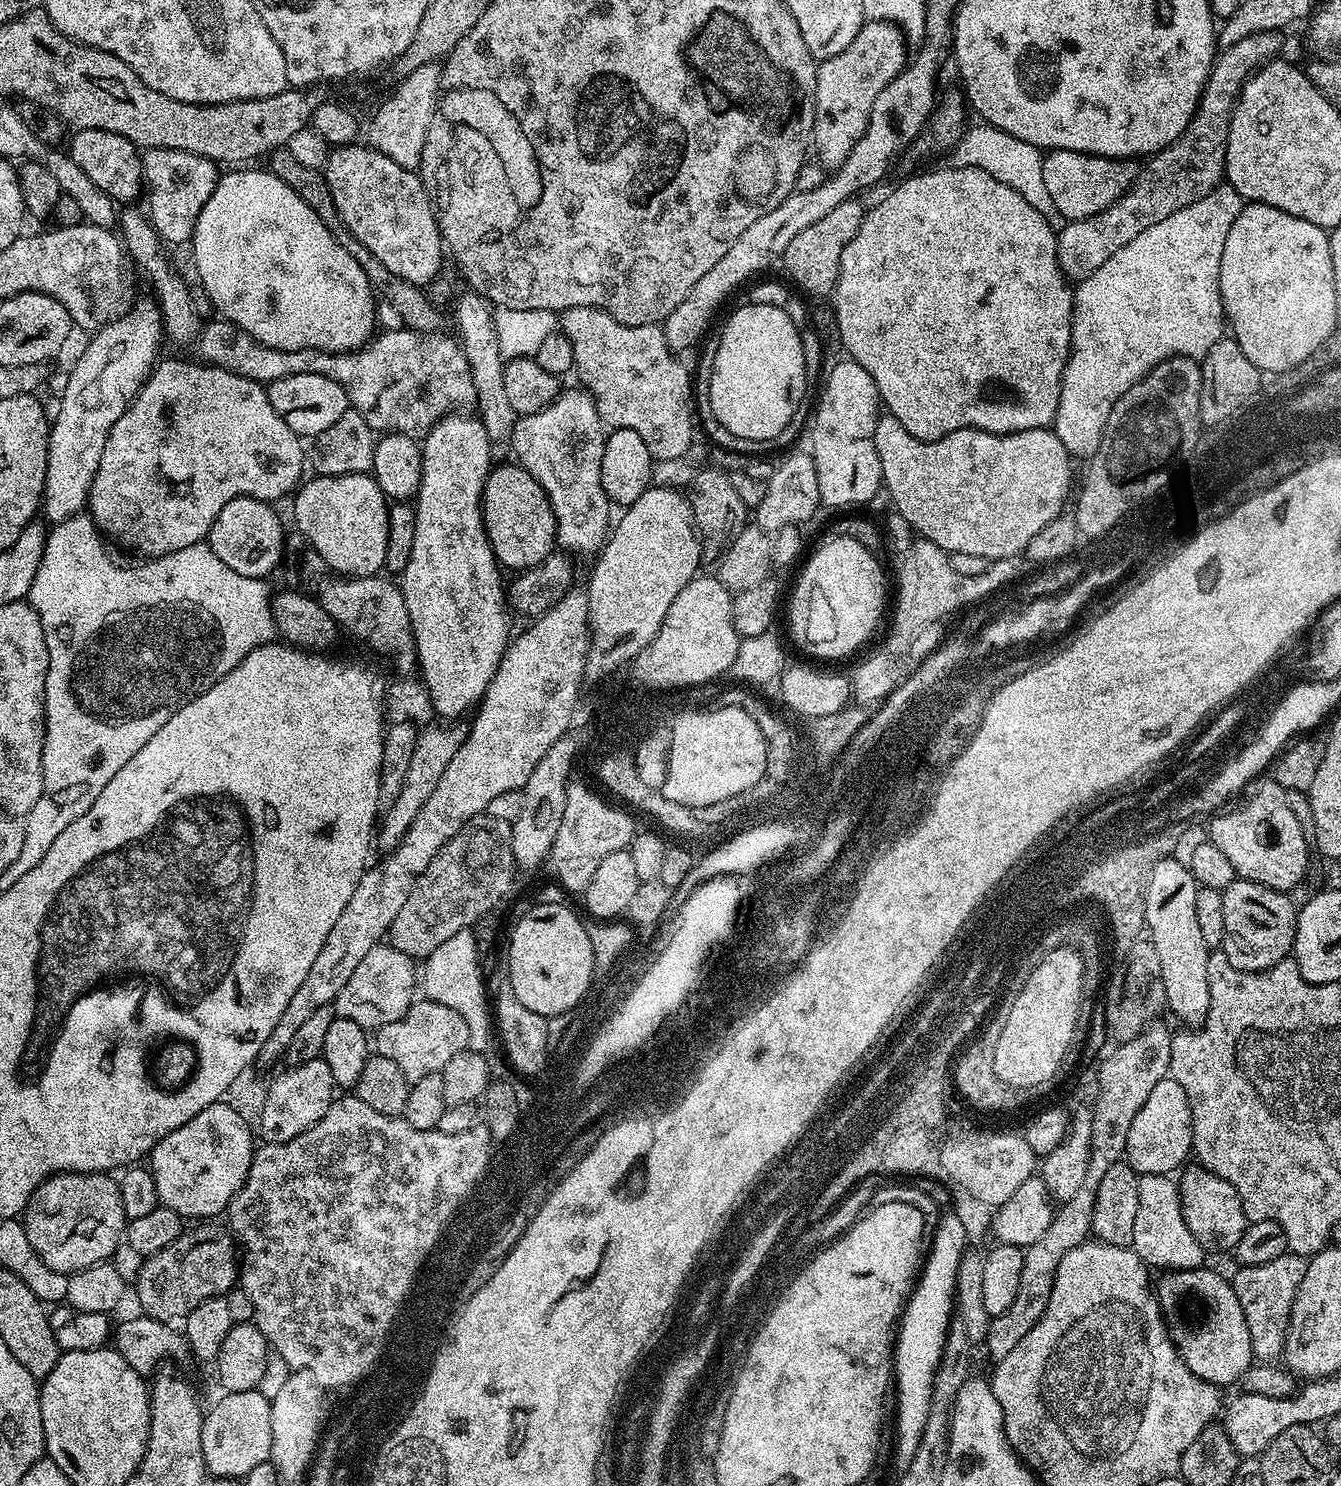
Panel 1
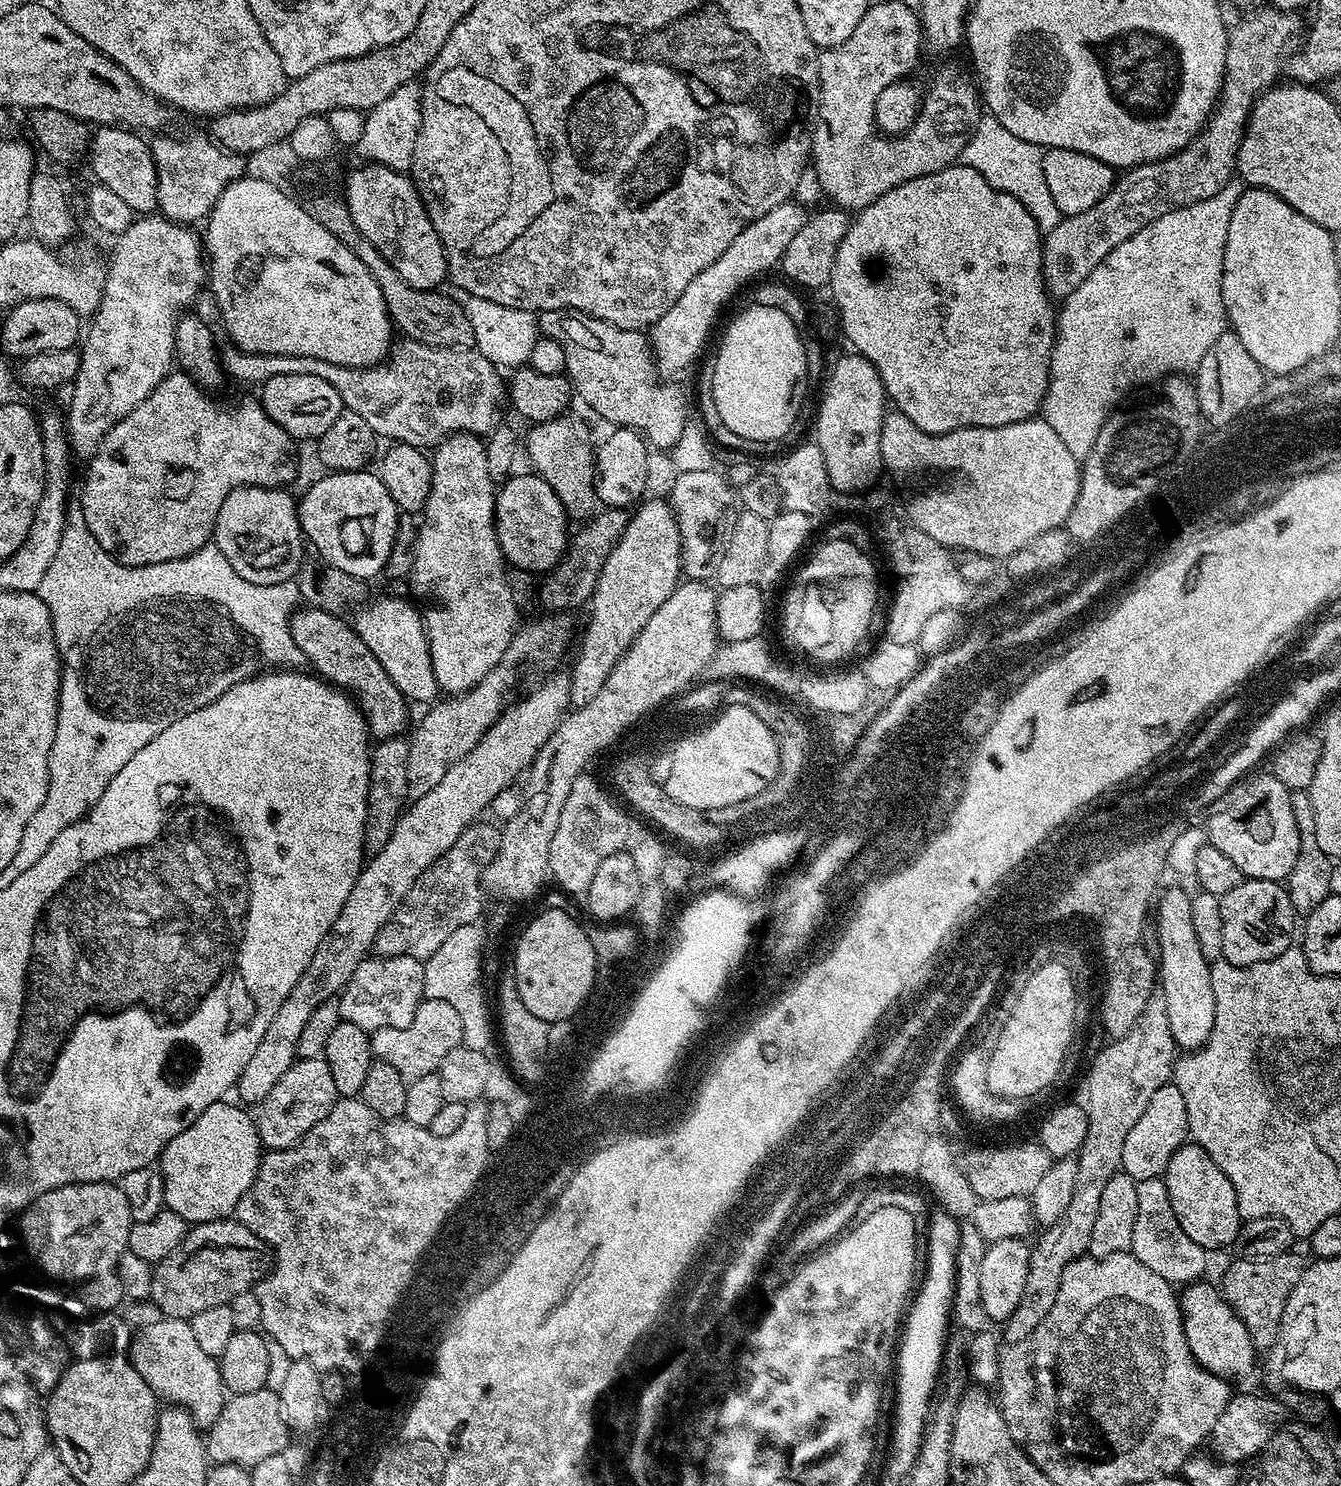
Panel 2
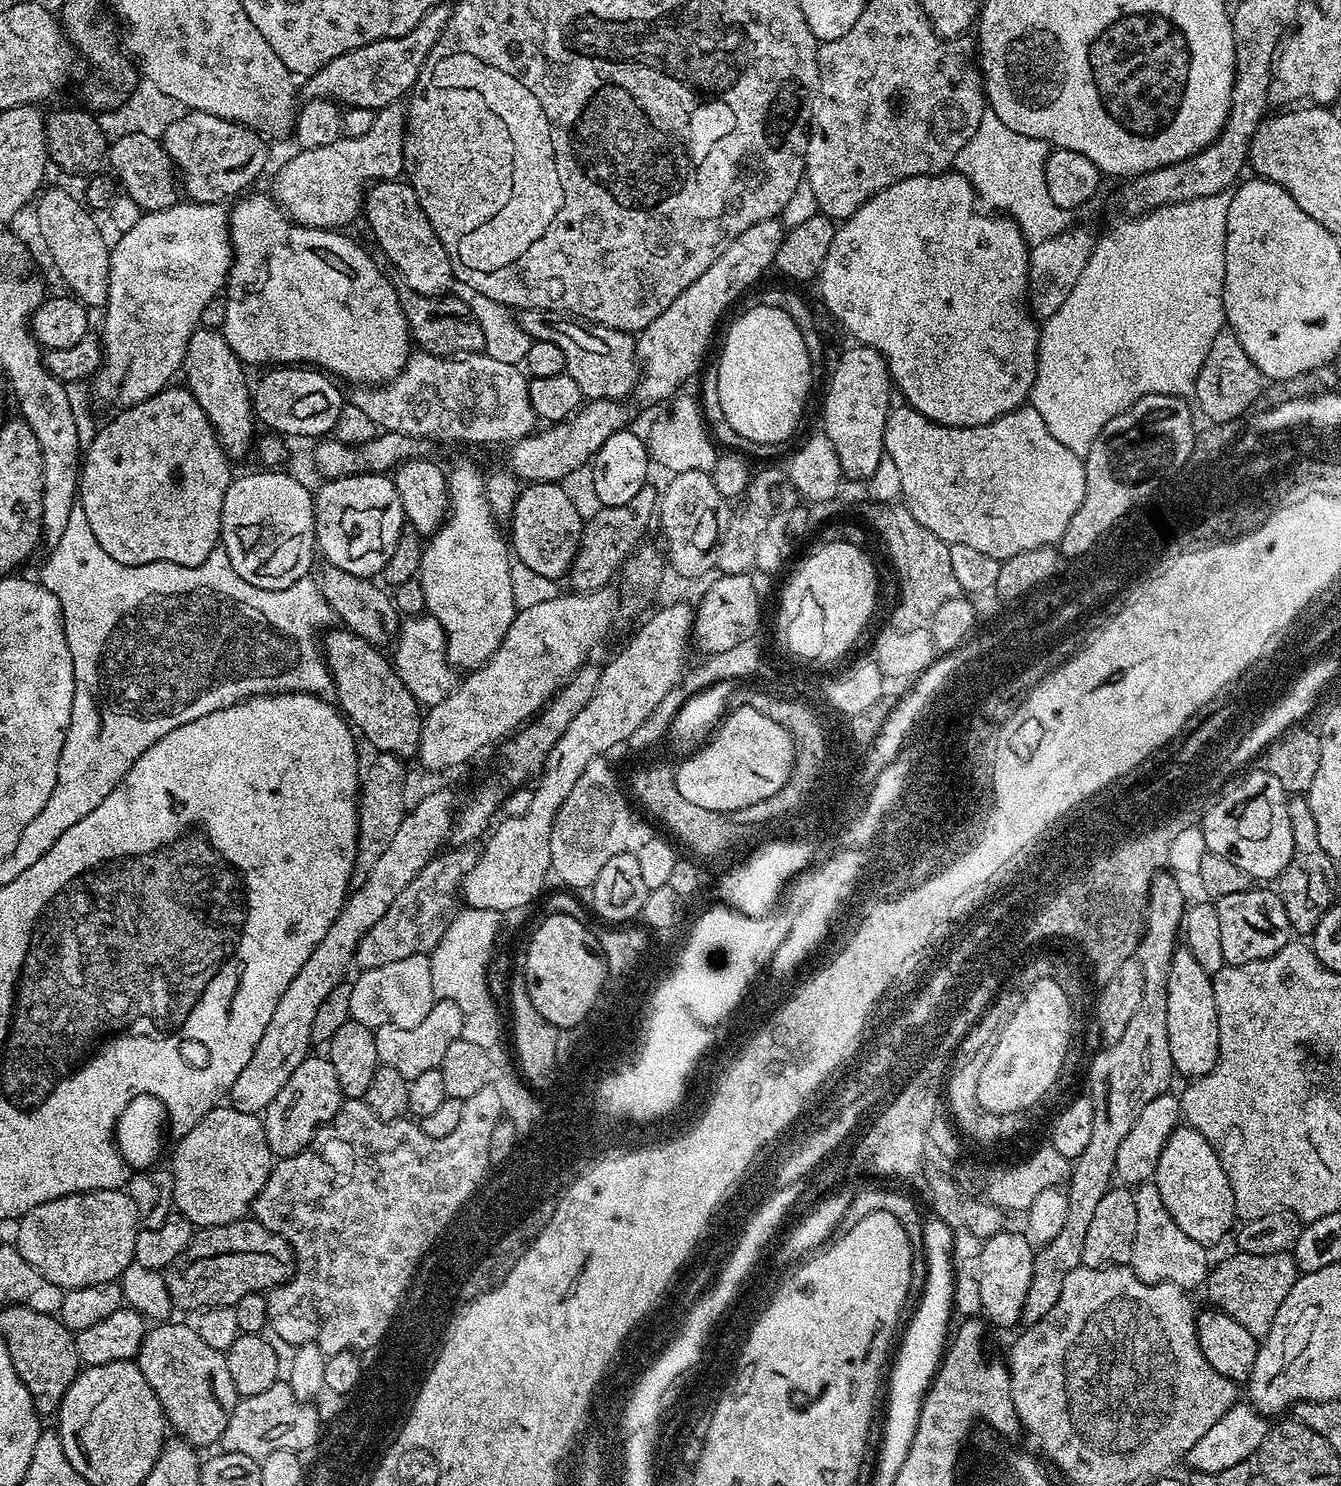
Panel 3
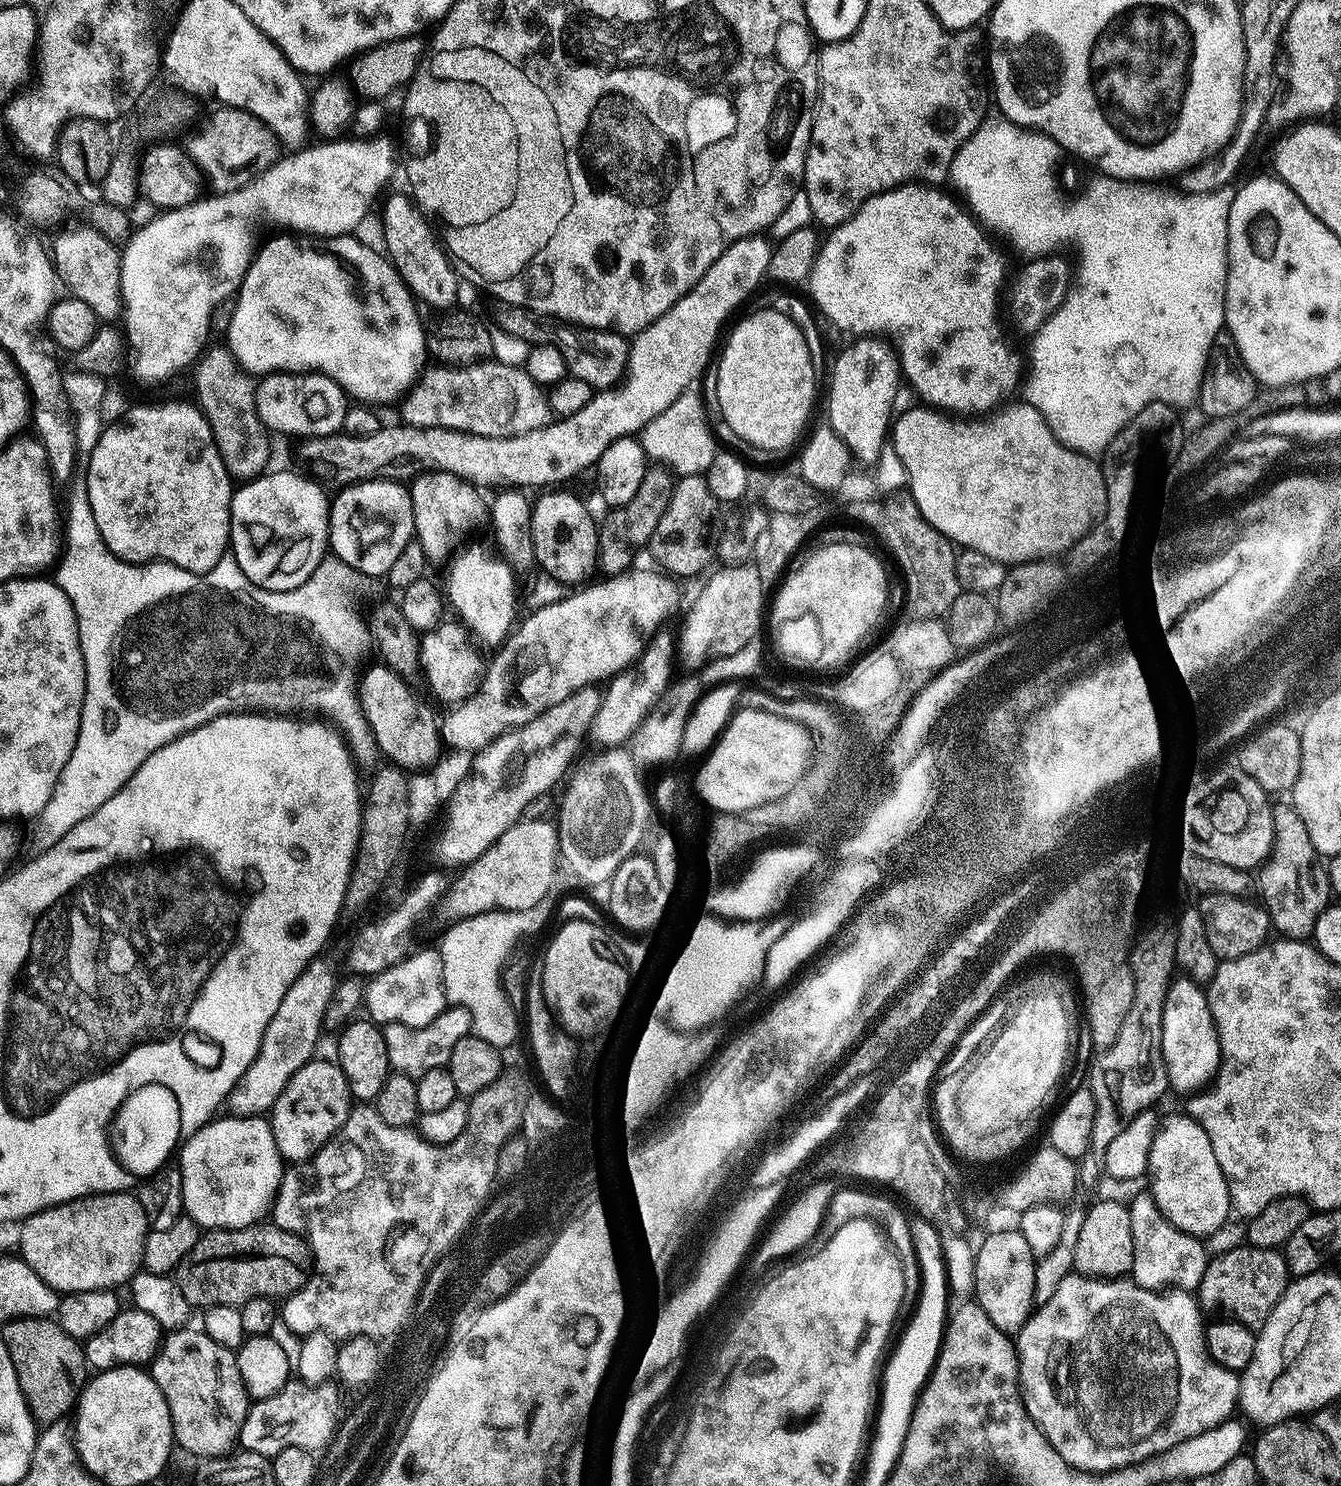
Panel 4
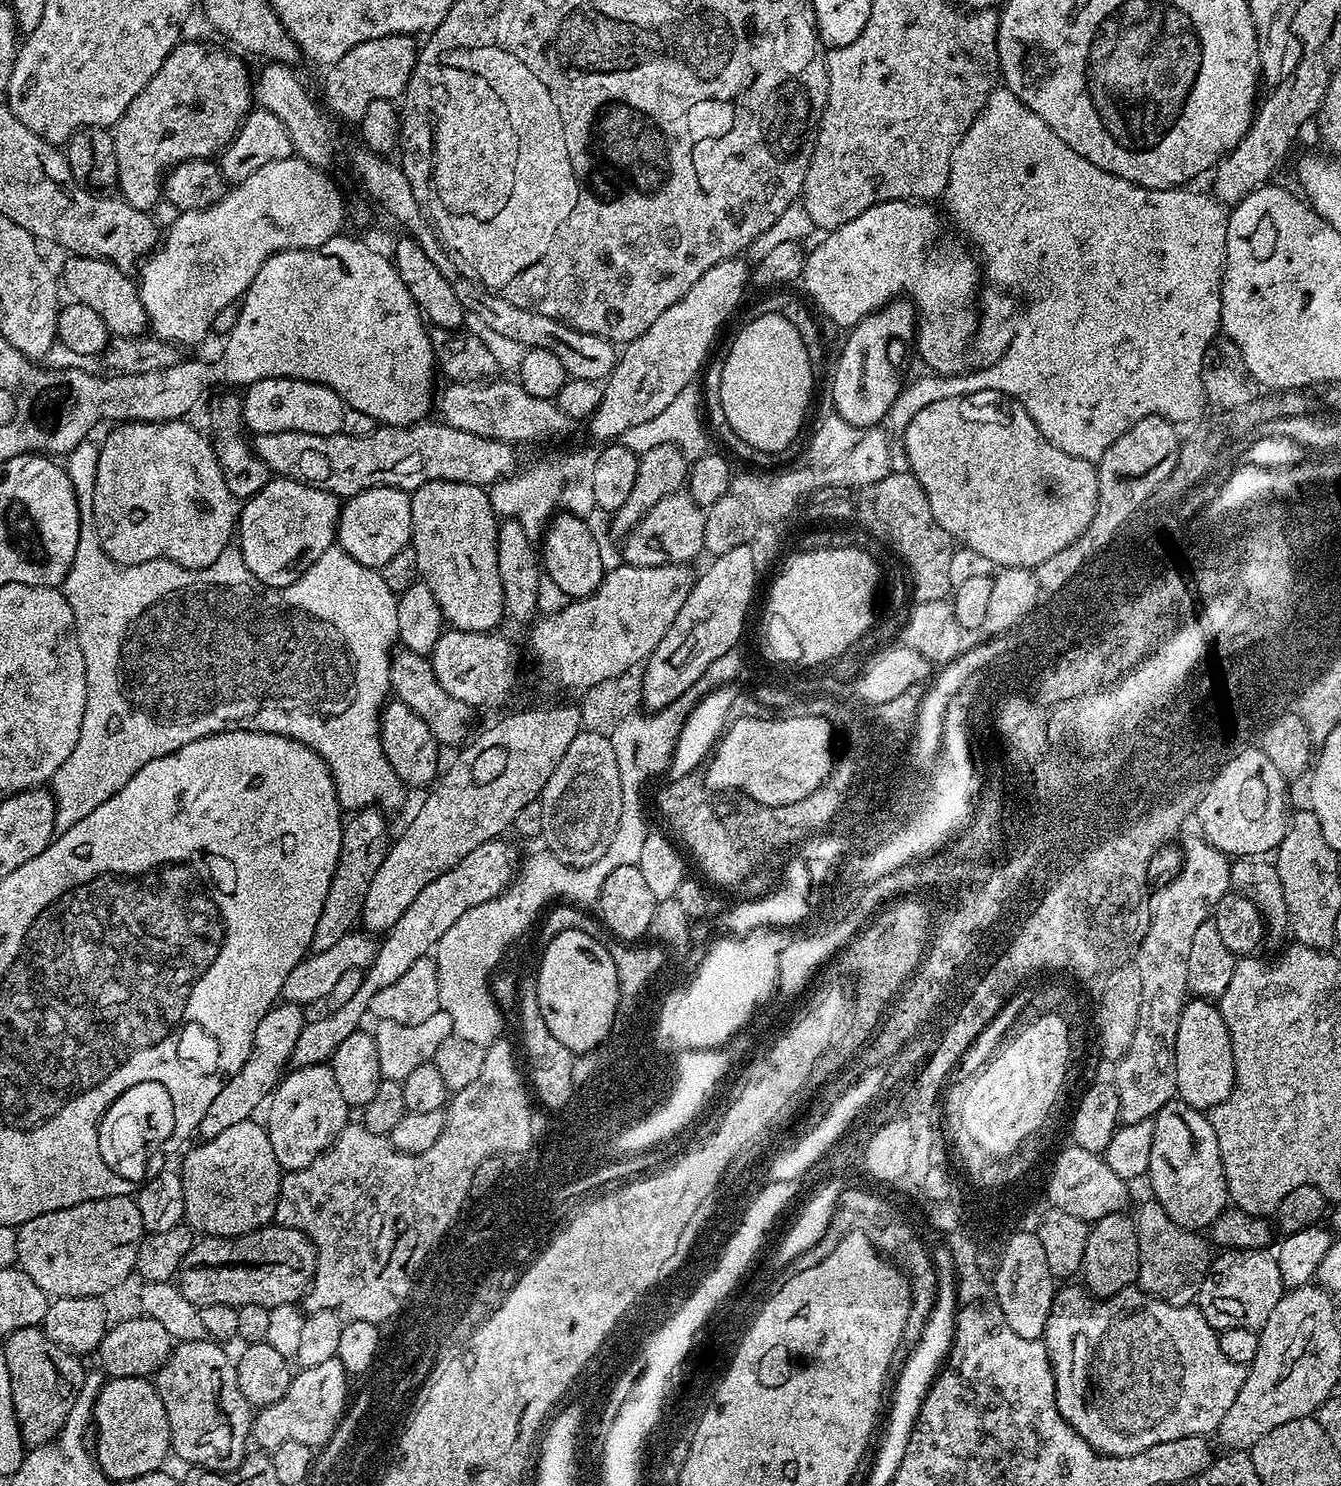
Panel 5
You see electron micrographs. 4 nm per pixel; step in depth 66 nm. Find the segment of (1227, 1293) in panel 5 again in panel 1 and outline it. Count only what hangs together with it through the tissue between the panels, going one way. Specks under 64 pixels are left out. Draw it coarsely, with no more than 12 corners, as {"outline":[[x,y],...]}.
{"outline":[[1305,1257],[1231,1277],[1257,1361],[1283,1357]]}

